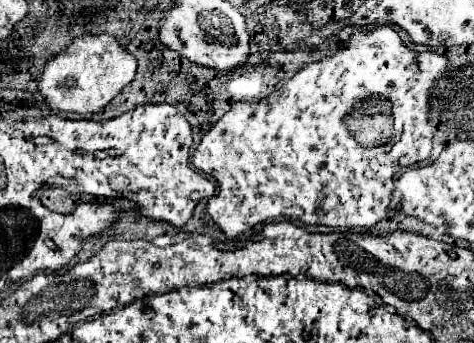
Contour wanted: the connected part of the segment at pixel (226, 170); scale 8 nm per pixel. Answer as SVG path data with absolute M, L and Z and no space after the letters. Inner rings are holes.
M377 26L377 28L367 28L367 32L357 32L351 36L349 44L343 50L337 50L333 56L325 56L319 62L313 62L305 68L301 68L281 90L281 94L273 94L267 100L261 100L257 104L247 104L247 102L237 102L233 104L233 108L209 130L209 134L203 136L201 144L197 146L195 154L193 154L193 164L195 168L199 168L201 172L213 176L217 180L217 196L209 198L207 204L207 214L221 226L221 230L233 238L237 234L243 234L245 230L261 224L261 222L269 222L269 220L279 220L282 216L286 215L286 219L291 218L291 207L301 206L305 210L305 214L298 218L303 224L325 224L325 226L339 226L339 228L353 228L353 226L365 226L371 228L377 222L381 222L387 216L387 208L391 202L392 192L399 191L395 188L395 180L403 174L405 168L411 166L419 166L422 162L429 158L433 149L433 128L429 124L429 110L431 94L429 90L433 88L437 76L441 76L443 72L447 72L449 62L445 56L435 54L435 52L413 52L409 50L399 34L389 28L389 26ZM333 192L339 198L337 206L319 206L321 198L325 194Z

